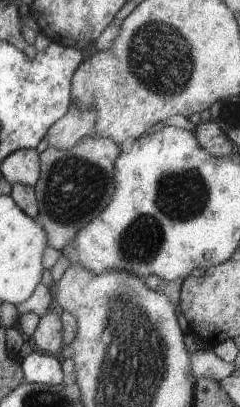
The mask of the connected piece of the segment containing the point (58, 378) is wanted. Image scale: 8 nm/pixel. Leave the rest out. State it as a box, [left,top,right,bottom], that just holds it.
[22,349,62,385]

